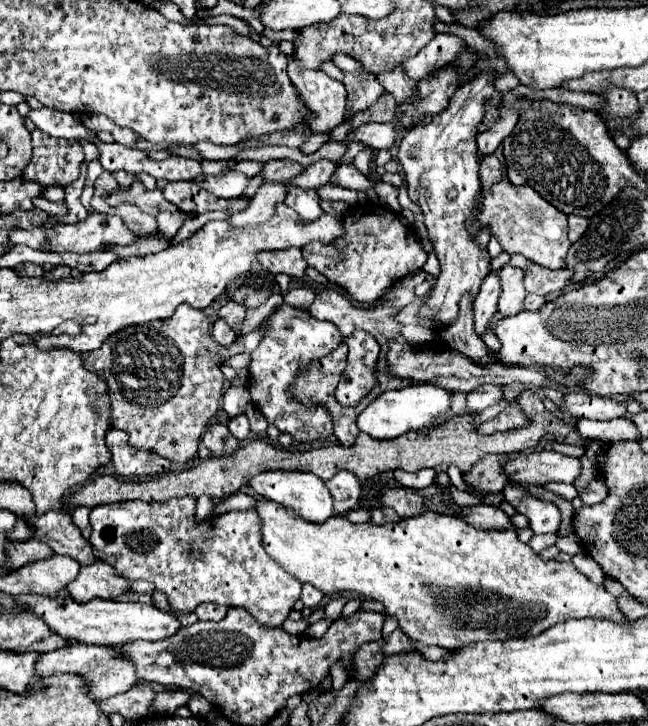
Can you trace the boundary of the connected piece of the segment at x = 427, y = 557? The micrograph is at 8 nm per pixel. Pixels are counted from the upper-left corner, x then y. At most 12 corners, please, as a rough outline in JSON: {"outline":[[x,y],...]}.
{"outline":[[257,500],[265,552],[459,650],[615,596],[517,532],[427,512],[307,524]]}

